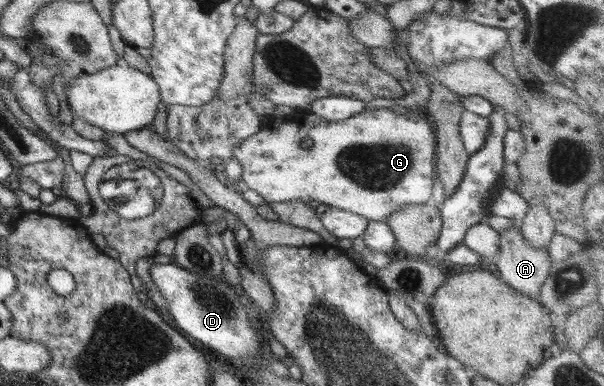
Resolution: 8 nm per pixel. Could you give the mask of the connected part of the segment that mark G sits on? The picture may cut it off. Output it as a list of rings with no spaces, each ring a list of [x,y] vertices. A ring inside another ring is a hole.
[[[365,108],[360,114],[340,122],[326,120],[317,114],[306,114],[302,122],[274,124],[267,119],[252,136],[245,138],[233,148],[231,158],[237,158],[242,166],[243,189],[257,192],[266,202],[302,201],[324,204],[366,218],[369,222],[385,222],[392,212],[410,204],[429,204],[433,192],[435,170],[435,127],[427,115],[409,112],[398,115],[390,108],[371,110]],[[311,138],[313,146],[302,148],[302,140]]]

